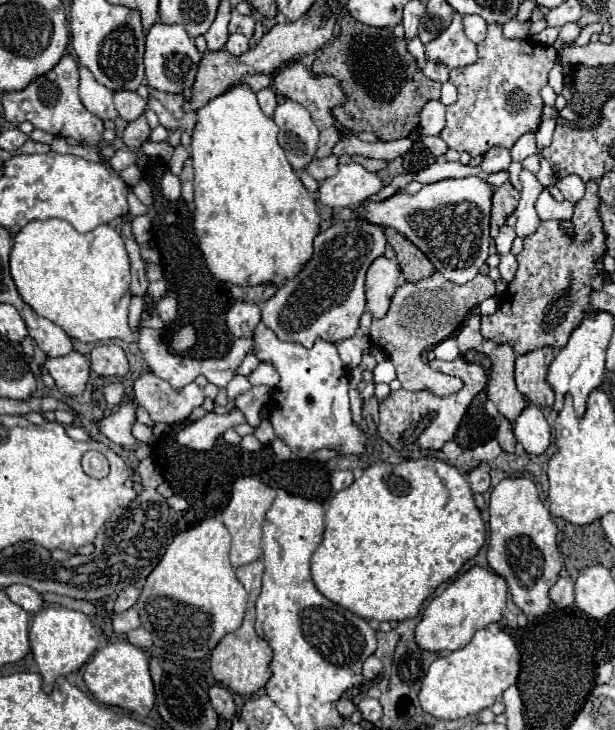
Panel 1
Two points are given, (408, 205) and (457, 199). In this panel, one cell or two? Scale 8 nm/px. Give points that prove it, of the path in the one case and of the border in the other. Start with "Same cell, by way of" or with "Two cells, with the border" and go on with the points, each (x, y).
Same cell, by way of (433, 204)

